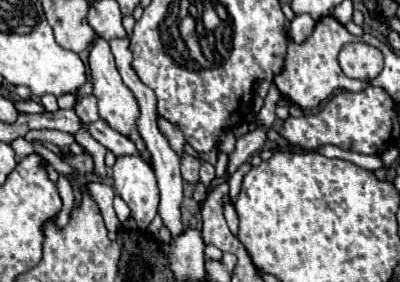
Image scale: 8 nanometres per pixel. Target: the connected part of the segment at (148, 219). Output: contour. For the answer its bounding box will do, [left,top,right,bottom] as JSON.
[113,156,159,230]

